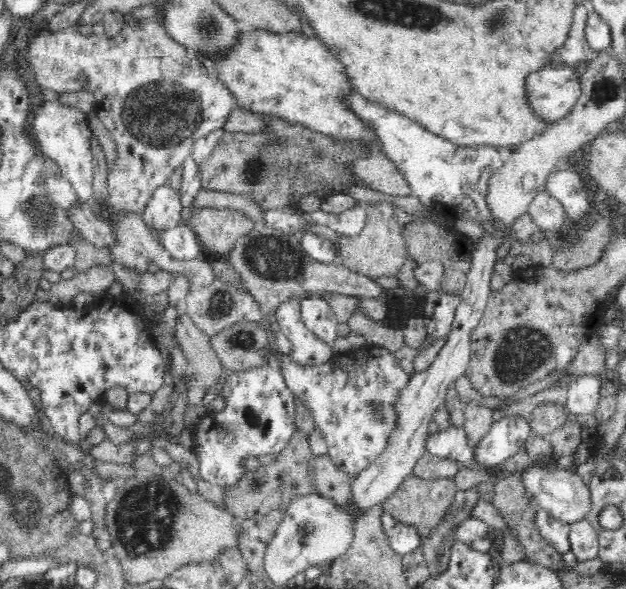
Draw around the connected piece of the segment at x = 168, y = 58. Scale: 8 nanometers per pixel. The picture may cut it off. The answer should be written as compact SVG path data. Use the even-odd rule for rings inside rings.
M145 18L137 23L125 23L121 31L119 31L119 35L113 35L113 37L107 37L104 33L102 36L92 33L86 37L74 28L69 28L63 29L59 33L41 32L33 37L30 43L22 44L27 47L29 63L34 69L35 81L37 81L37 85L41 90L49 93L51 96L65 92L72 94L78 91L87 91L95 97L97 105L95 105L94 112L98 115L103 125L111 132L115 140L115 163L111 163L111 169L109 169L109 173L105 177L105 185L107 185L107 190L109 191L108 207L114 217L129 216L132 213L141 215L147 208L155 189L169 183L169 178L173 175L173 171L179 169L187 157L190 156L194 140L207 135L210 131L222 128L227 123L227 117L233 113L233 109L239 107L239 101L234 91L225 87L224 83L221 82L221 78L217 75L216 69L211 64L204 64L197 57L192 57L185 47L180 46L162 31L161 26L153 19ZM82 73L85 76L84 82L79 81L79 75Z

